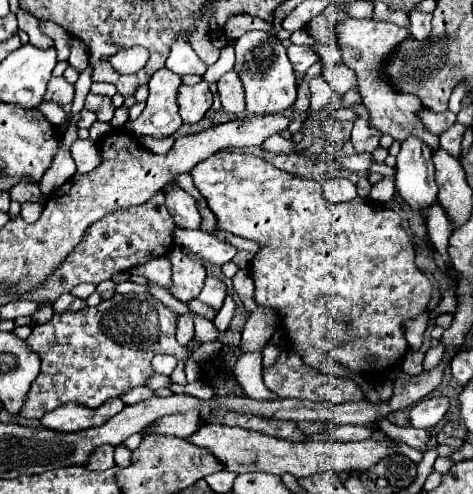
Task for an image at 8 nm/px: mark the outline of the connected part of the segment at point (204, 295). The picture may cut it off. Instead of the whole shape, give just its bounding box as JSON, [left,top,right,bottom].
[197,275,227,309]

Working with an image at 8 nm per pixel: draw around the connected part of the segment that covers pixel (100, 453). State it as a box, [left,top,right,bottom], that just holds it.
[85,445,115,471]

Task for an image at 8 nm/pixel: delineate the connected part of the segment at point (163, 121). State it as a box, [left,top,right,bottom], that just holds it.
[125,69,182,139]

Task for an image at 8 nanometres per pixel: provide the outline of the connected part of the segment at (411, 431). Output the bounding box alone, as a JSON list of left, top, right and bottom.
[379,419,429,451]

